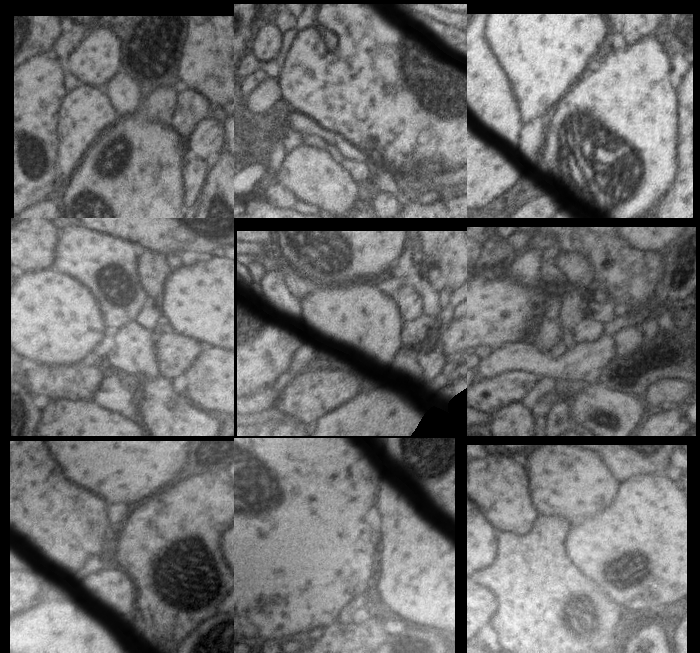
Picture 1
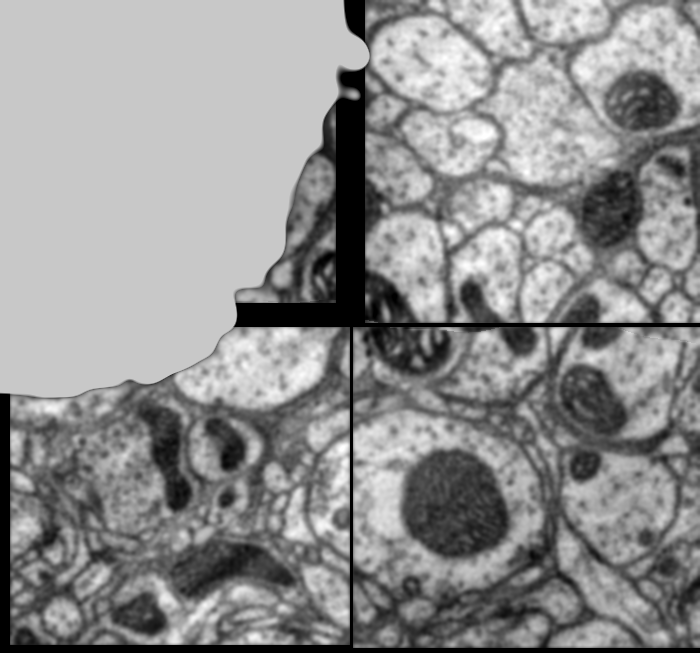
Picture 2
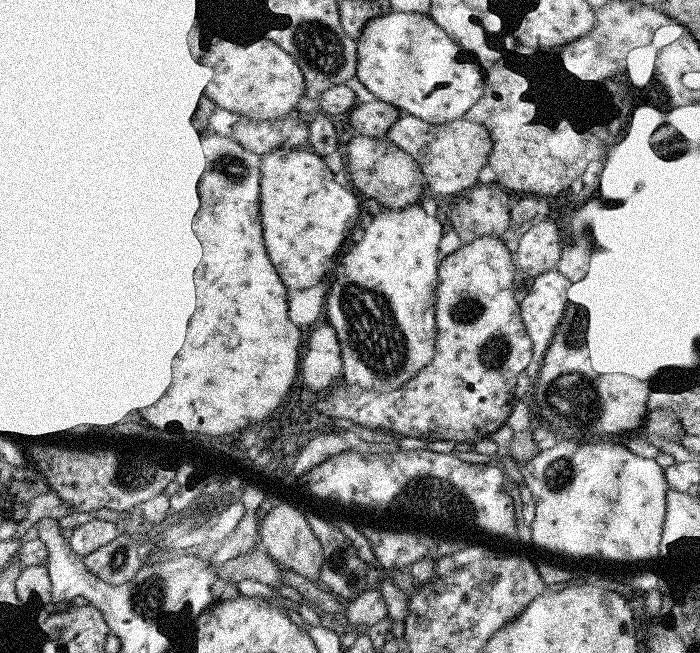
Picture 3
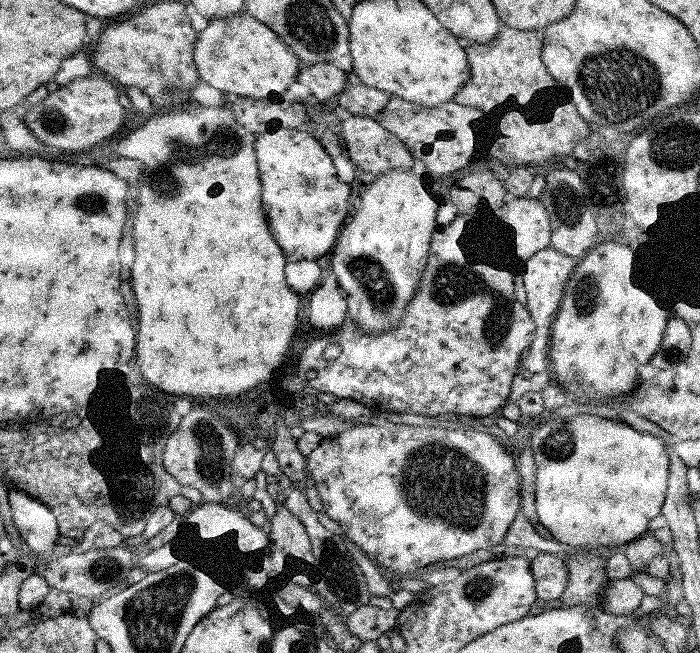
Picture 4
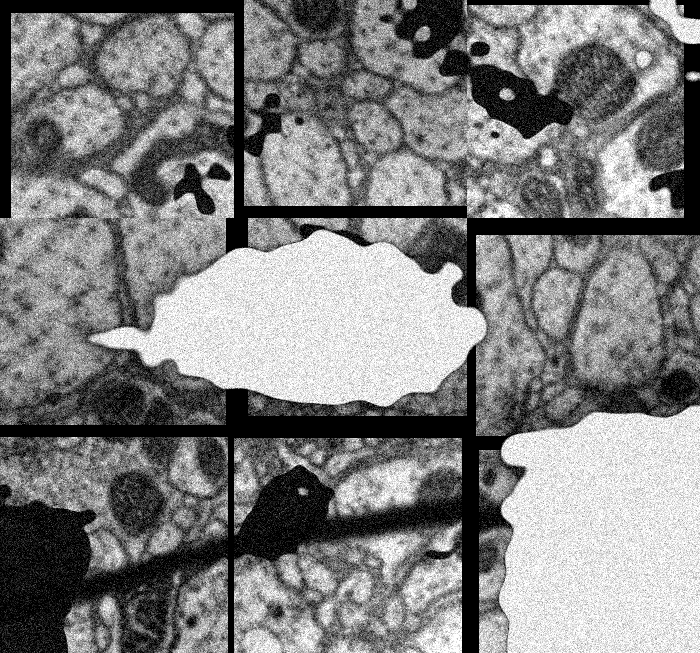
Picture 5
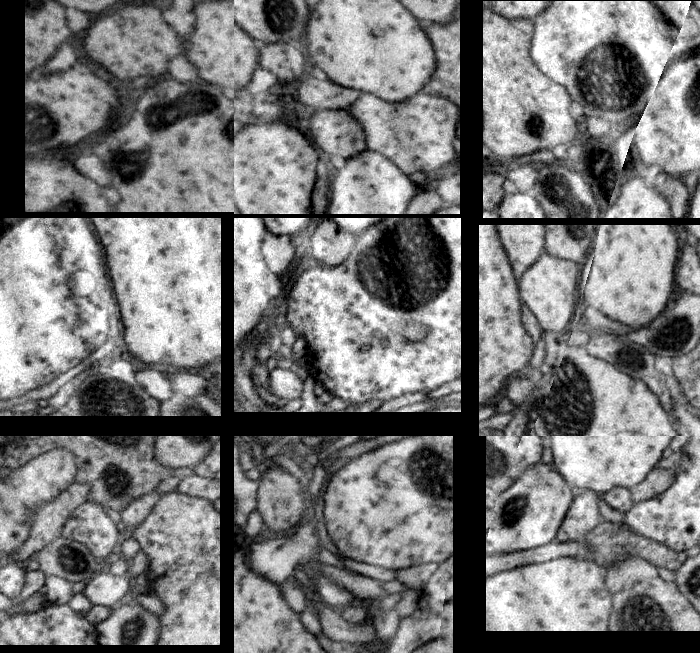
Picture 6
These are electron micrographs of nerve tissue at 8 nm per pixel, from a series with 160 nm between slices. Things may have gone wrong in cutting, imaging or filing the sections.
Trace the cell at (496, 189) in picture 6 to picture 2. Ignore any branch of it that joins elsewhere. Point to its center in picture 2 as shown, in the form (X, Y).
(483, 201)

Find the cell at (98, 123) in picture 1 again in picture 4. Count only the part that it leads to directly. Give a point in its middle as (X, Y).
(543, 277)

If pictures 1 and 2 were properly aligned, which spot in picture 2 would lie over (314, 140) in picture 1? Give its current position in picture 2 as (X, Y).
(329, 586)

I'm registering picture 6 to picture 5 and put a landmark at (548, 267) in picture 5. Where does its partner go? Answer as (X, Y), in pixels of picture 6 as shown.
(543, 266)

